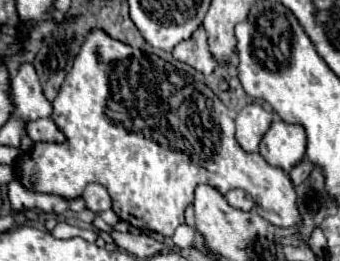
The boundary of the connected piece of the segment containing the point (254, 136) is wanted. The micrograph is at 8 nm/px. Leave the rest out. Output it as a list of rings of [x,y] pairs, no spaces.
[[[246,105],[236,115],[236,141],[244,151],[258,151],[258,145],[272,123],[272,113],[260,105]]]

